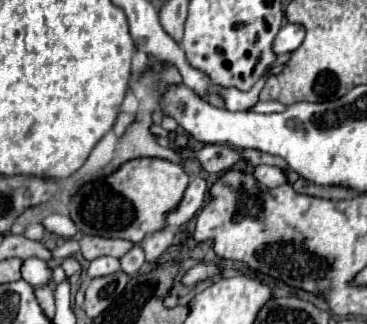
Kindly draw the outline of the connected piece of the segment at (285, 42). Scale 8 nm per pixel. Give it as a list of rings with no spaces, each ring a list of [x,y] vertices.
[[[286,23],[274,41],[274,51],[276,55],[290,53],[296,47],[300,47],[302,41],[304,41],[304,27],[300,27],[298,23]]]

